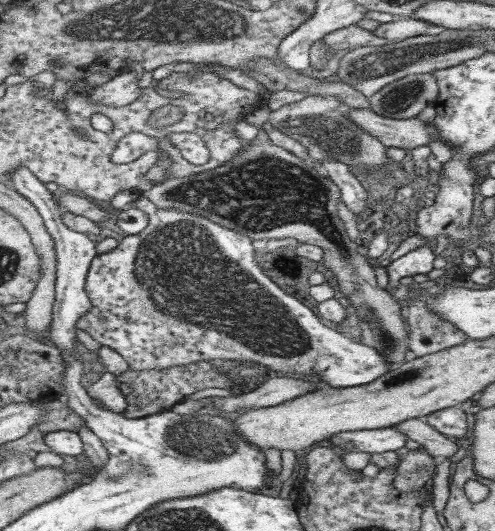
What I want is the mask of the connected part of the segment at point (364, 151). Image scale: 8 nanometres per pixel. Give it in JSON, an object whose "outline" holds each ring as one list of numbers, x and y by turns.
{"outline":[[316,95,305,97,303,100,282,106,277,111,271,112,270,121,272,126,294,139,298,139,300,133,314,137,314,141,312,139,308,141,310,145,306,145,306,149,310,149,312,151,310,155,320,159,321,164,330,159,330,161,346,163,348,167,363,169,377,166,384,167,386,171,389,171,392,161,386,155,388,147,384,146,376,137,364,132,360,126,356,126,349,119,348,113,349,105,341,97]]}

